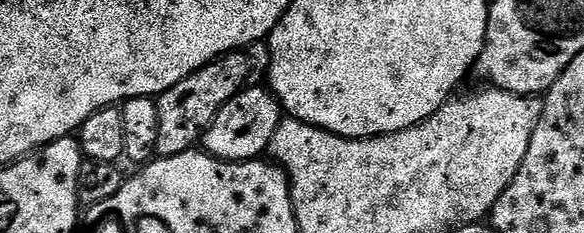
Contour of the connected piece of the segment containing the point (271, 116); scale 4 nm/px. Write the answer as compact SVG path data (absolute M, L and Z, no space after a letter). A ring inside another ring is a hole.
M246 86L228 100L223 110L215 114L211 126L203 137L204 151L217 160L255 160L264 157L282 119L281 104L268 87Z

